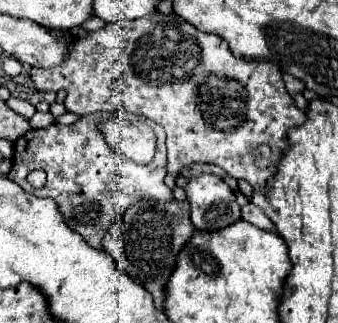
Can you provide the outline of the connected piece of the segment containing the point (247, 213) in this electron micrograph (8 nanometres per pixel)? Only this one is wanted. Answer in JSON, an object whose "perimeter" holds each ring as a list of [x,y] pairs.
{"perimeter":[[[248,203],[248,205],[242,207],[242,219],[250,221],[252,225],[256,225],[256,227],[260,227],[260,229],[274,231],[274,233],[276,233],[276,225],[272,225],[270,219],[268,219],[256,205],[252,205],[252,203]]]}

